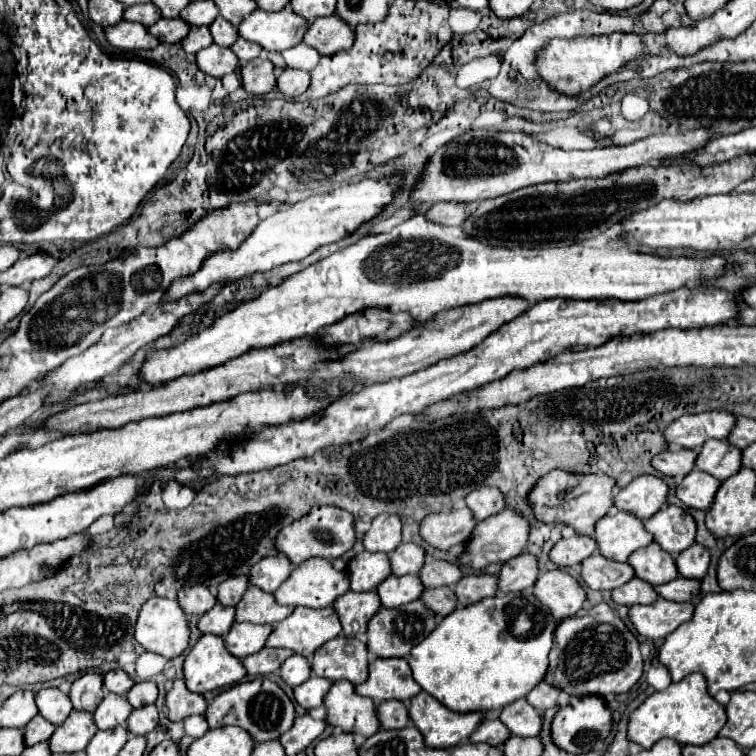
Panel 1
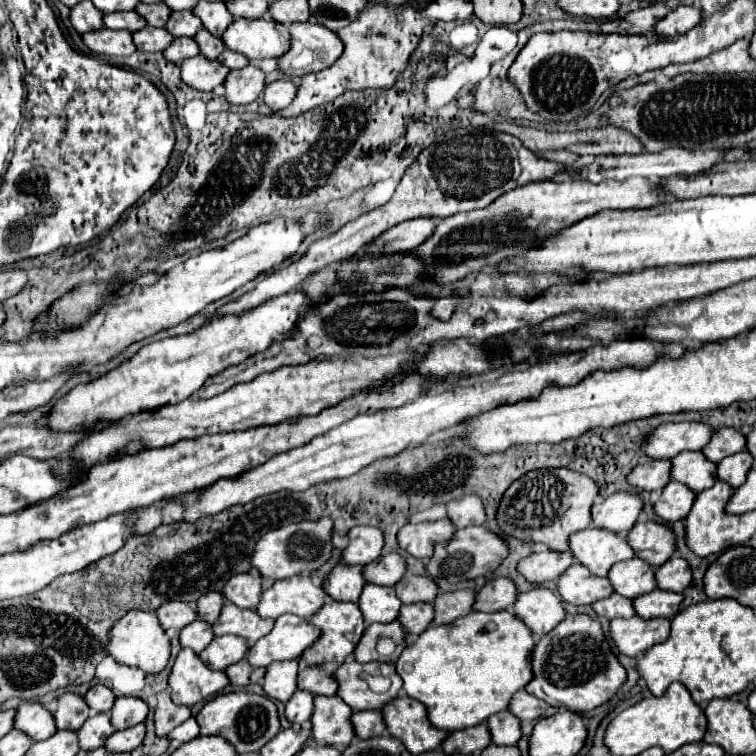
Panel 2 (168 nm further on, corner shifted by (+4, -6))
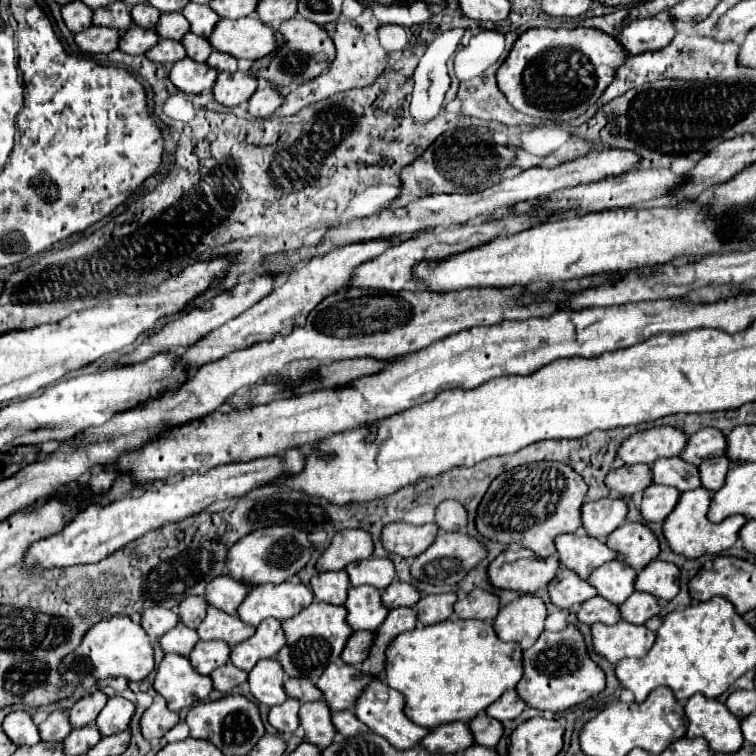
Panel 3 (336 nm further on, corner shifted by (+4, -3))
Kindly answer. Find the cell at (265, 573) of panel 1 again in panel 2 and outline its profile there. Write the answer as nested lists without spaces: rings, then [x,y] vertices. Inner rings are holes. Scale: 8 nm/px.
[[[256,571],[234,575],[222,589],[224,599],[242,609],[254,609],[256,603],[260,601],[260,593],[262,593],[260,575]]]

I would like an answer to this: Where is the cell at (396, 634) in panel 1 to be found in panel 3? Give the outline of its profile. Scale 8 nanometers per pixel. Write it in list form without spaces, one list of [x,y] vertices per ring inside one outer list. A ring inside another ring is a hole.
[[[368,630],[354,632],[354,636],[348,640],[348,644],[346,644],[344,652],[342,652],[342,660],[352,664],[352,666],[362,664],[370,654],[374,638],[376,638],[376,632],[368,632]]]

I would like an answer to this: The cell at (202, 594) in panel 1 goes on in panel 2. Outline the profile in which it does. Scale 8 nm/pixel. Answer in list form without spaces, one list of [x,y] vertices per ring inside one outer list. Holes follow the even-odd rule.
[[[182,601],[162,603],[162,605],[156,609],[156,615],[158,615],[158,621],[160,621],[160,625],[164,627],[164,631],[170,641],[175,636],[179,637],[180,631],[198,617],[196,611],[190,609],[190,607],[188,607],[186,603],[182,603]]]

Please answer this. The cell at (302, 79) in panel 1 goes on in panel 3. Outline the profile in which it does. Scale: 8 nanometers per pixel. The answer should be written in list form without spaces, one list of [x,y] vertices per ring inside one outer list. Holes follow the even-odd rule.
[[[260,86],[248,102],[248,112],[256,118],[266,118],[266,116],[274,114],[274,110],[282,104],[282,100],[284,98],[280,96],[280,92],[274,86]]]

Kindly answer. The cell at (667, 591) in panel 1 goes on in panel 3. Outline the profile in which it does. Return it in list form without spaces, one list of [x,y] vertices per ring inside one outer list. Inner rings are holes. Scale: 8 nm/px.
[[[636,590],[620,606],[620,614],[622,614],[622,620],[626,620],[630,624],[644,624],[652,616],[658,616],[660,614],[660,604],[658,604],[656,596],[652,596],[648,592],[638,592]]]

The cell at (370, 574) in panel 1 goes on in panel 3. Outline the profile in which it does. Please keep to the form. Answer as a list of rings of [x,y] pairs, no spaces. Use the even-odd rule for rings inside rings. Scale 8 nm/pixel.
[[[344,570],[340,572],[320,572],[310,580],[312,592],[320,602],[344,604],[350,588],[350,578]]]

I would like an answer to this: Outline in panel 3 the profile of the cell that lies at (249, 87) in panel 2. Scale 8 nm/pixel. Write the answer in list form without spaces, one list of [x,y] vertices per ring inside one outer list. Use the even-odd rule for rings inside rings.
[[[220,72],[218,80],[214,84],[214,98],[222,104],[222,106],[238,106],[250,100],[250,96],[256,92],[258,88],[258,80],[256,76],[248,74],[248,72]]]

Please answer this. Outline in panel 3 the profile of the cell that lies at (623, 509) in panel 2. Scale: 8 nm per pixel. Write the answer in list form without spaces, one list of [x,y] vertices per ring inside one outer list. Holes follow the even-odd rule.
[[[612,498],[588,500],[582,506],[582,526],[586,534],[606,538],[626,520],[626,514],[628,506],[624,500],[612,500]]]

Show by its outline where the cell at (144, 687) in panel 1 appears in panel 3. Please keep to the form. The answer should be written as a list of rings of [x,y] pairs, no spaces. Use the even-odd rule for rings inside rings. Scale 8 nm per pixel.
[[[122,696],[108,698],[108,704],[100,712],[100,716],[96,718],[96,726],[100,728],[102,736],[122,732],[130,726],[134,712],[136,712],[136,706],[130,700],[122,698]]]

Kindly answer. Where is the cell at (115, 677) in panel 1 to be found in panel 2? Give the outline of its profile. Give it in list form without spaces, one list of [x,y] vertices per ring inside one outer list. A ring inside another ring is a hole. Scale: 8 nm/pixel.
[[[94,685],[94,687],[90,687],[90,691],[84,695],[84,701],[88,703],[88,707],[90,709],[94,709],[96,713],[106,713],[106,711],[110,711],[112,709],[112,705],[114,705],[114,693],[108,689],[108,687],[104,687],[104,685]]]

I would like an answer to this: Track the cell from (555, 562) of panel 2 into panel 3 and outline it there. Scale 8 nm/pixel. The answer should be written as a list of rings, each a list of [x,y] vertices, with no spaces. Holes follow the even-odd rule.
[[[518,550],[502,552],[490,566],[488,576],[496,588],[510,588],[524,594],[534,594],[544,588],[560,570],[558,558],[538,558],[536,554]]]

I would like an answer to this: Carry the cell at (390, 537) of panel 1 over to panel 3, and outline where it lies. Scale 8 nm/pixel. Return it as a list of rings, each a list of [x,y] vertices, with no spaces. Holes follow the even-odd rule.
[[[348,528],[332,538],[332,544],[324,550],[318,560],[320,572],[344,570],[350,562],[366,560],[374,552],[374,542],[370,532],[362,528]]]

